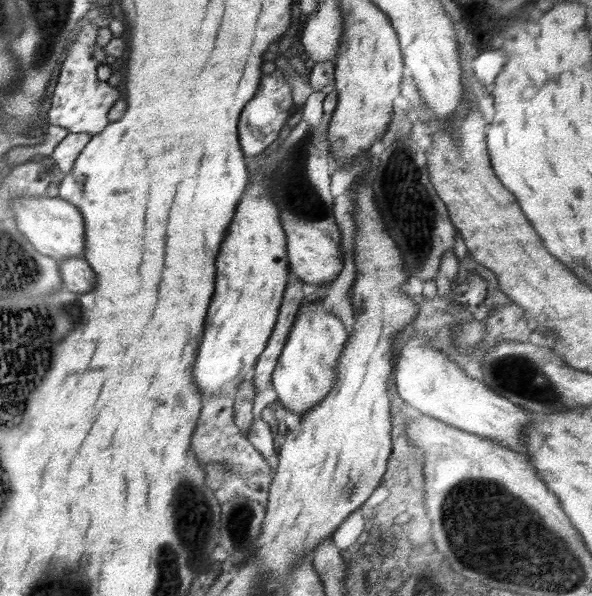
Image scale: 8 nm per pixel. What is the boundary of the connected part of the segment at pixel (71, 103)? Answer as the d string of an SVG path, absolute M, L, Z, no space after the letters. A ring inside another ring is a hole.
M94 21L82 23L75 33L74 39L67 48L66 60L62 63L60 75L52 97L52 104L48 112L48 121L52 125L60 125L72 133L100 133L109 125L108 112L114 102L120 99L120 92L106 81L96 77L96 65L92 51L97 41L98 24Z

